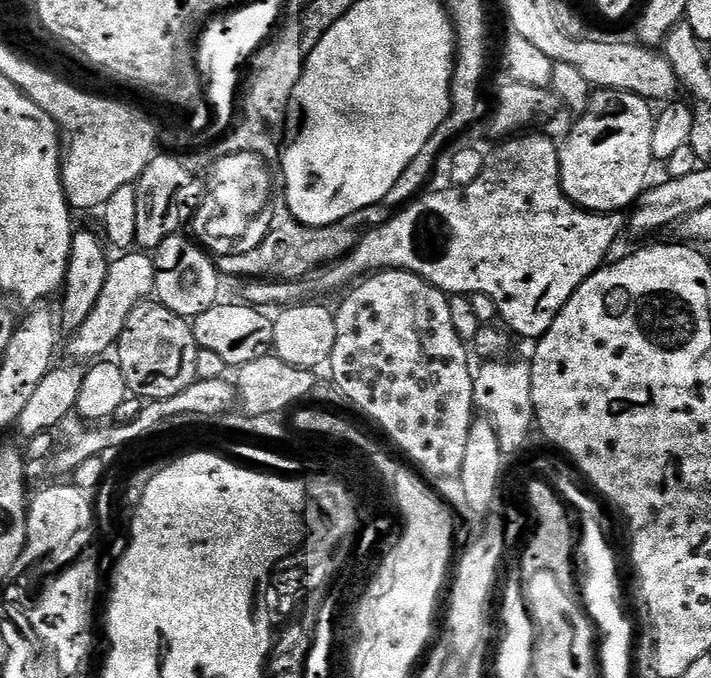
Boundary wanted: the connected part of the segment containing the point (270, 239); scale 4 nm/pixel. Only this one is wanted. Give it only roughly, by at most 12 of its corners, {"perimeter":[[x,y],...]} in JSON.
{"perimeter":[[273,199],[249,252],[216,256],[221,277],[296,282],[349,256],[394,215],[375,204],[306,226]]}

